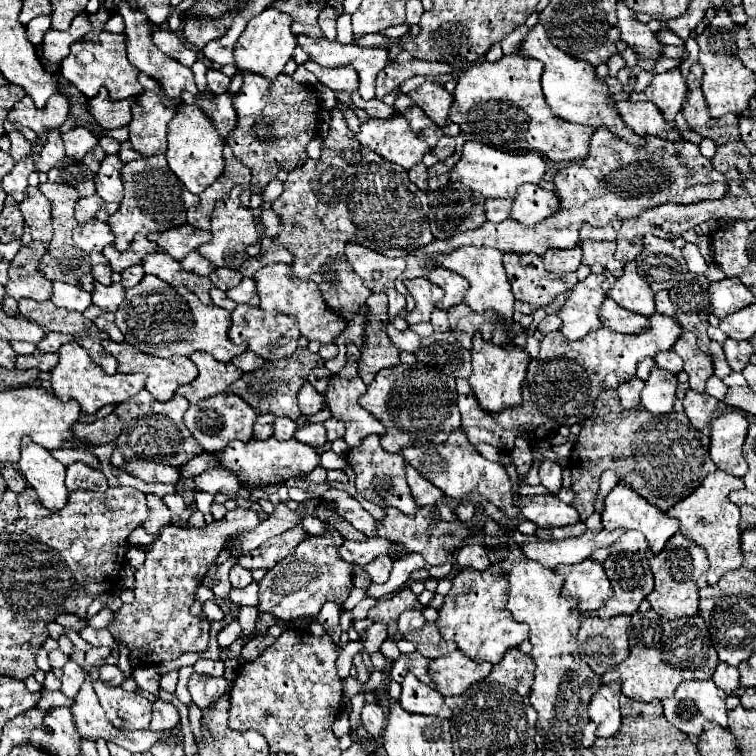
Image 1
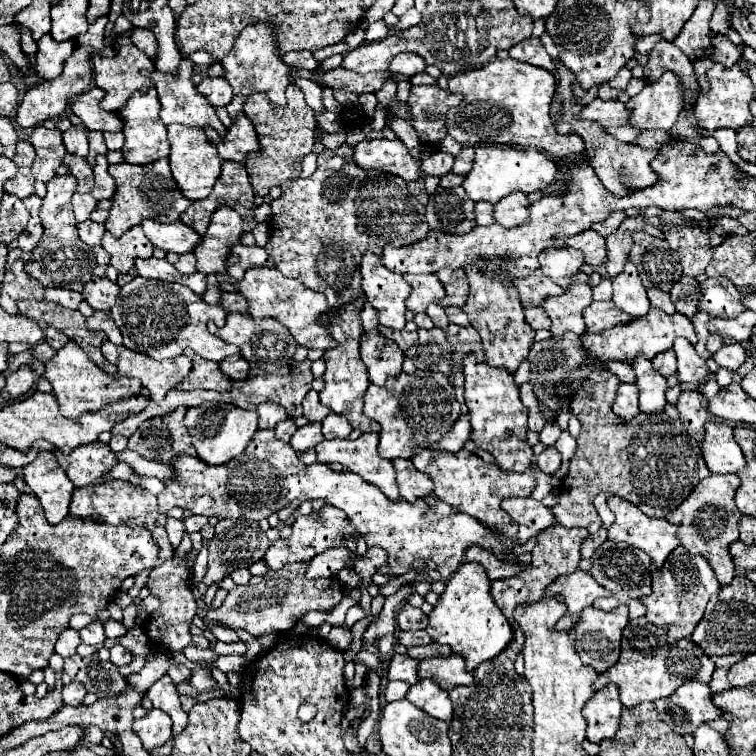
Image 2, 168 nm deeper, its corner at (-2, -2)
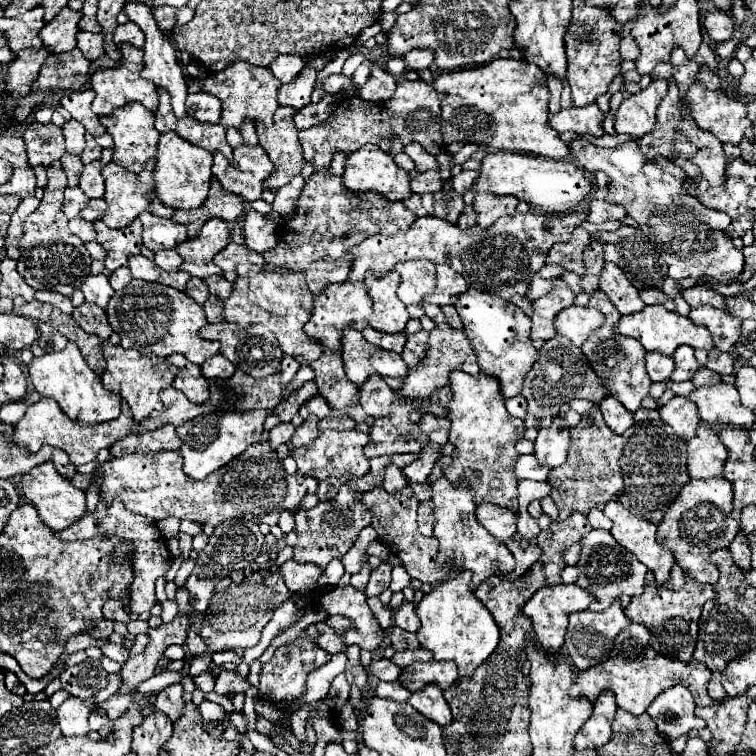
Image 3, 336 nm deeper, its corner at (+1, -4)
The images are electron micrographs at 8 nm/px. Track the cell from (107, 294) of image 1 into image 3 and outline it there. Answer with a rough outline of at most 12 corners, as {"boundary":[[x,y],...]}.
{"boundary":[[88,275],[80,285],[88,303],[106,309],[114,289],[106,275]]}

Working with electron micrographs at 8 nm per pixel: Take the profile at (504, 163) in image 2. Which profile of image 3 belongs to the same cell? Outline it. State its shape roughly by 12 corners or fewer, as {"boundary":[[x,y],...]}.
{"boundary":[[488,153],[464,193],[564,213],[594,187],[568,159]]}

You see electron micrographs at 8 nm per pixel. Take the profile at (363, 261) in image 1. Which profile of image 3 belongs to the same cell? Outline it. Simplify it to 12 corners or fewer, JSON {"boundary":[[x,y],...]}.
{"boundary":[[368,273],[366,291],[374,301],[370,327],[404,333],[410,315],[396,297],[400,275]]}

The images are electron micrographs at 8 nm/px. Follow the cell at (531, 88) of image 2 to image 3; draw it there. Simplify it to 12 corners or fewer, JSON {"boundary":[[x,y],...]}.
{"boundary":[[532,63],[442,73],[442,137],[564,159]]}

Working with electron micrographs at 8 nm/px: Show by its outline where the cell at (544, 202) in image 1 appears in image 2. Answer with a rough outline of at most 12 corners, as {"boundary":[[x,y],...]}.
{"boundary":[[513,191],[495,205],[495,221],[517,227],[529,215],[527,195]]}

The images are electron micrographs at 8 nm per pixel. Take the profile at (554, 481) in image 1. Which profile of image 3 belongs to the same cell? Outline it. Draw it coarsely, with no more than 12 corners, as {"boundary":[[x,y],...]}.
{"boundary":[[556,415],[540,429],[534,453],[550,469],[562,465],[570,427]]}

